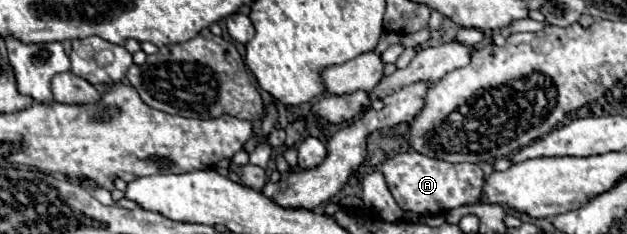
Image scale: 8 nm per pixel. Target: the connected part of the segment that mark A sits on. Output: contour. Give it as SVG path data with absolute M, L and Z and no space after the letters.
M417 151L397 153L395 157L387 159L381 167L381 173L397 205L403 211L417 215L443 215L455 207L479 203L485 185L485 177L479 165L429 159L427 155L421 155Z

